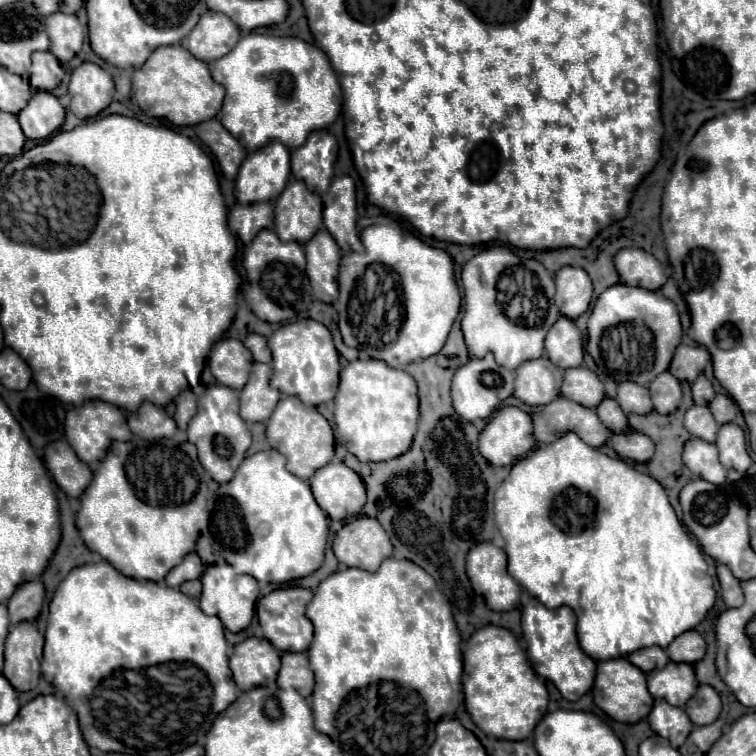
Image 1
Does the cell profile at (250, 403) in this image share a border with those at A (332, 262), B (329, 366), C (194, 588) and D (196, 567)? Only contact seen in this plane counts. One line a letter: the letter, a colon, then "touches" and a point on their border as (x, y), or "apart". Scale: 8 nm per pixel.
A: apart
B: touches (270, 382)
C: apart
D: apart

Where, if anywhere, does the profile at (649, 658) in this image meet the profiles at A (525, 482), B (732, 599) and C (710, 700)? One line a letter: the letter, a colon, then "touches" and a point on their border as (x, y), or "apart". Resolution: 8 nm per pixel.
A: touches (644, 648)
B: apart
C: apart

